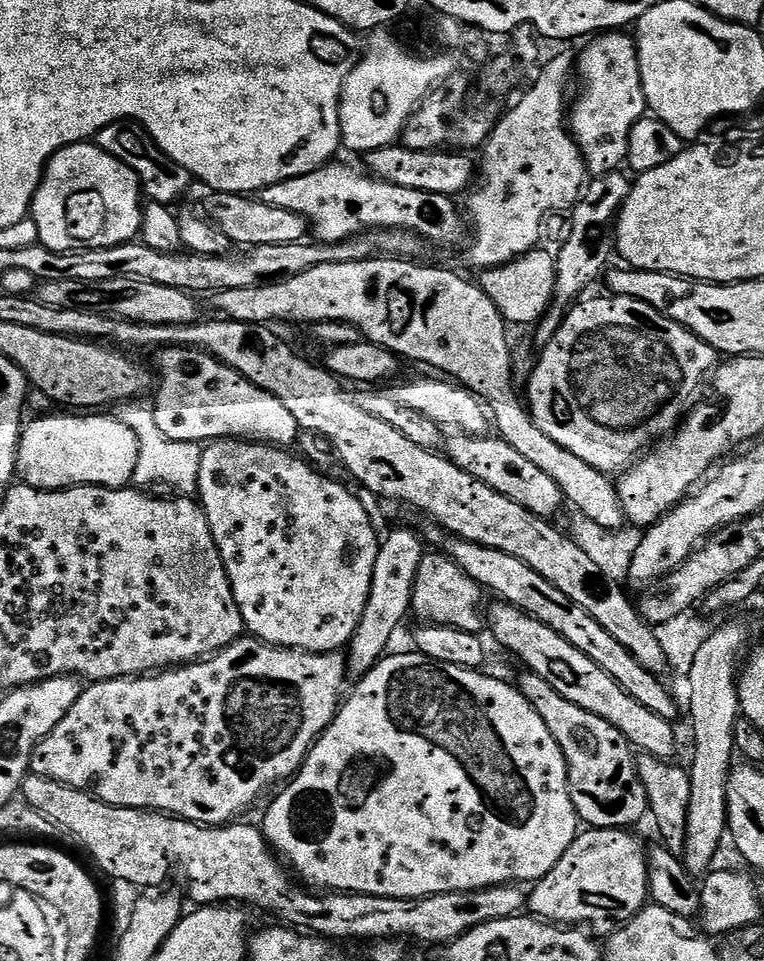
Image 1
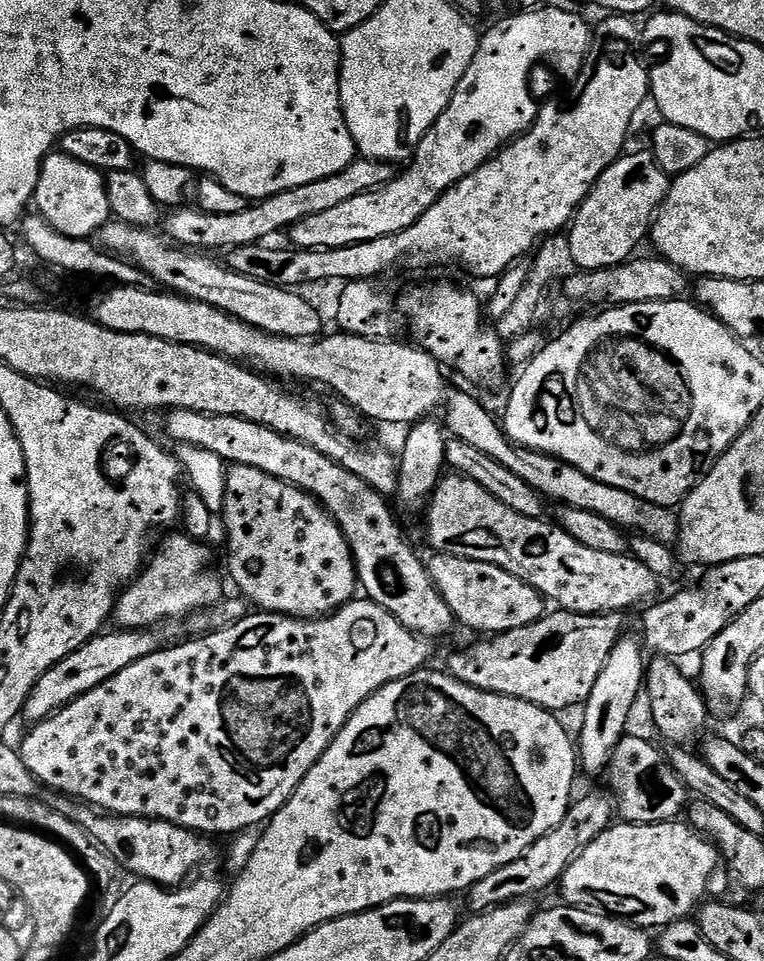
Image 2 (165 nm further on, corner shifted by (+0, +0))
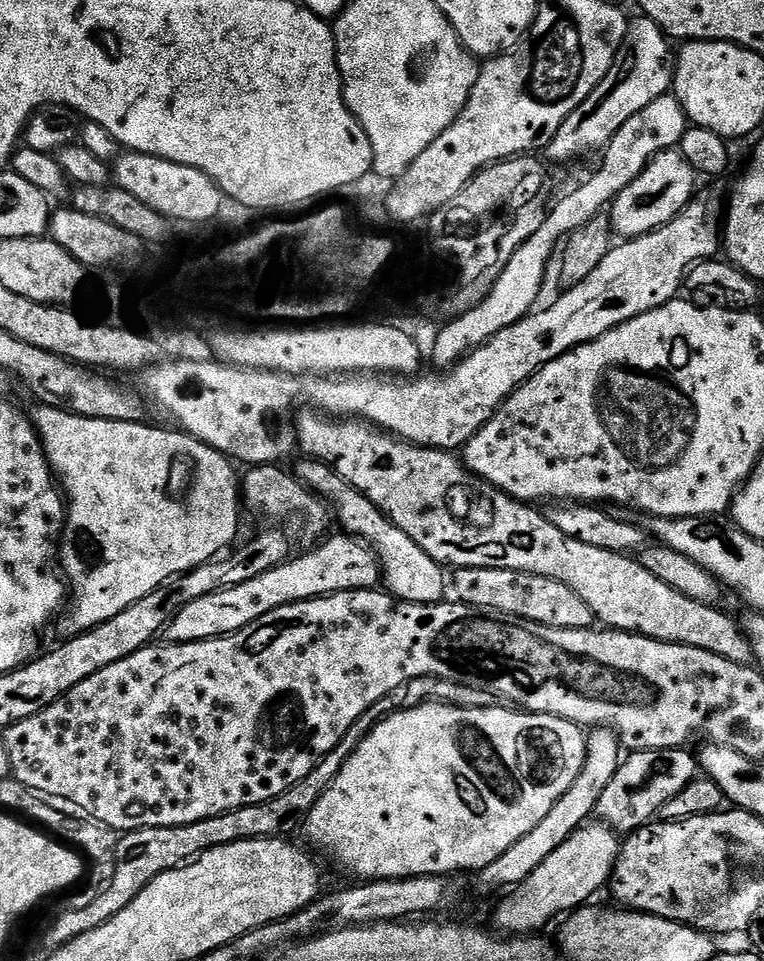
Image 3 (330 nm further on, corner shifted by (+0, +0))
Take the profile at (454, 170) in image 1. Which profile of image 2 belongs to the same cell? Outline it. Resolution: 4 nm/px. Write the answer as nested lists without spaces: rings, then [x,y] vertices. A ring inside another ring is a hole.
[[[353,160],[346,170],[338,170],[338,174],[330,174],[330,178],[318,178],[318,182],[306,182],[306,186],[294,186],[294,190],[282,190],[265,200],[244,207],[238,214],[210,214],[201,212],[196,206],[181,206],[167,213],[163,221],[168,231],[167,239],[175,242],[185,250],[199,250],[204,254],[216,254],[219,248],[231,250],[267,241],[267,236],[275,232],[283,233],[297,224],[302,218],[310,218],[310,214],[322,214],[331,210],[341,202],[350,202],[350,198],[358,198],[363,192],[373,192],[384,184],[391,182],[398,172],[391,163],[382,160]]]

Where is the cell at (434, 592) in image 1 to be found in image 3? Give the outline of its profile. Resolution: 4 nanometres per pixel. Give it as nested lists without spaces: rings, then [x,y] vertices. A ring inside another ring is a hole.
[[[457,568],[450,584],[456,587],[455,599],[472,608],[486,608],[490,612],[505,612],[530,622],[551,628],[592,628],[594,617],[590,606],[562,582],[545,576],[535,576],[518,570],[497,568]]]

